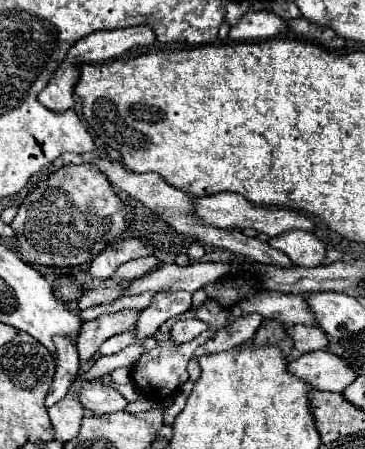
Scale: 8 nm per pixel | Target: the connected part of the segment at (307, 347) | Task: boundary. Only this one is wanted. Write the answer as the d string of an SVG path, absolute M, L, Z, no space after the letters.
M294 325L288 329L288 333L294 339L294 347L300 353L310 353L316 349L324 349L328 345L328 339L318 327L306 327L306 325Z

